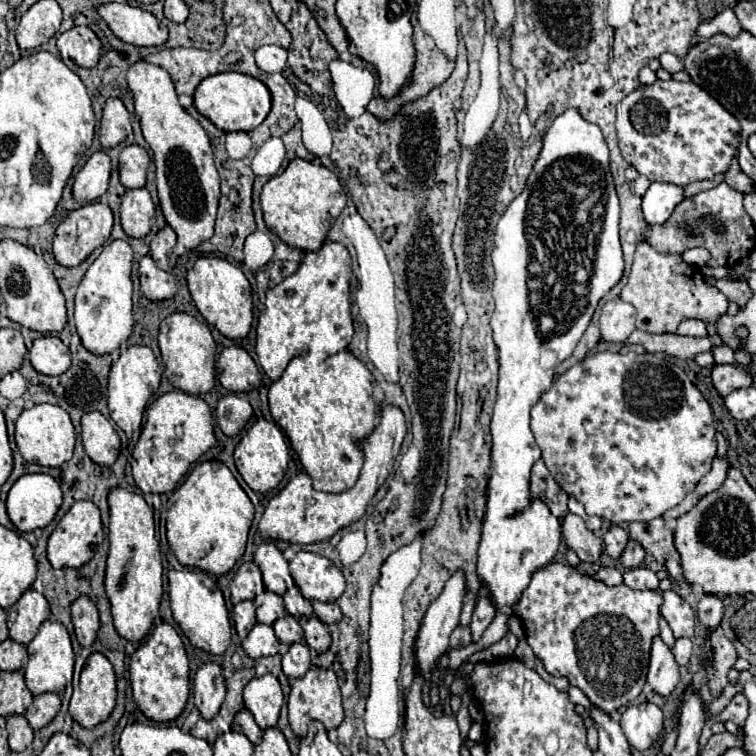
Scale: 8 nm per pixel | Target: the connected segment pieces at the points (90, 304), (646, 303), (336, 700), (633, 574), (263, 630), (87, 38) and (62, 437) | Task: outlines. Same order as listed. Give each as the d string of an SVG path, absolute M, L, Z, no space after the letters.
M125 240L109 242L99 258L89 266L75 294L75 326L83 346L93 354L109 354L125 342L133 330L133 308L131 308L131 268L133 252Z
M641 242L635 250L635 262L629 274L629 282L621 292L621 300L635 306L637 328L651 334L675 332L683 318L715 322L721 314L727 312L729 304L725 294L705 282L699 268L685 264L679 254L657 254L647 242Z
M311 666L303 678L299 678L291 684L291 694L287 698L287 704L289 704L289 724L297 736L305 736L307 726L313 720L323 722L327 730L337 728L343 722L341 690L339 690L339 682L337 682L337 676L333 670Z
M631 568L623 574L623 582L633 590L657 590L660 580L649 568Z
M255 624L253 630L247 634L243 640L243 650L251 658L263 658L263 656L273 656L279 652L279 638L273 632L273 626L267 624Z
M75 26L63 32L57 38L57 48L67 52L69 58L83 68L95 68L103 54L103 46L89 26Z
M35 404L21 412L15 428L15 444L27 462L57 468L71 460L75 448L76 434L69 414L57 404Z

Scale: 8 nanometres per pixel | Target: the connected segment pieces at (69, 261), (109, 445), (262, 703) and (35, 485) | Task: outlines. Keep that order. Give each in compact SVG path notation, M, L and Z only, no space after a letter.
M91 202L85 204L73 212L69 212L69 216L59 224L55 238L53 238L53 256L61 266L79 266L95 248L101 248L109 236L111 236L111 228L113 228L113 212L107 204L101 202Z
M101 412L83 414L81 440L87 456L99 466L111 466L119 456L119 434Z
M273 674L253 678L243 692L245 708L251 710L259 728L271 728L277 724L279 710L283 706L283 690Z
M49 474L21 476L7 496L7 514L21 532L45 528L63 502L59 482Z

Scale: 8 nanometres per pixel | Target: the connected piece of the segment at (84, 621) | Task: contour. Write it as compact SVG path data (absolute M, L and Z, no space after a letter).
M79 596L71 606L75 636L81 646L91 646L99 630L99 612L91 598Z

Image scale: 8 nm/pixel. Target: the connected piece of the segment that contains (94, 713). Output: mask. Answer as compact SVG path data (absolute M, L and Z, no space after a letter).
M91 654L81 672L79 688L73 692L69 712L83 728L93 728L109 718L117 698L117 678L103 654Z

